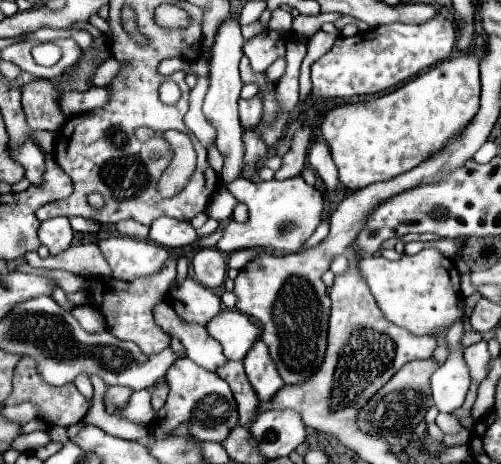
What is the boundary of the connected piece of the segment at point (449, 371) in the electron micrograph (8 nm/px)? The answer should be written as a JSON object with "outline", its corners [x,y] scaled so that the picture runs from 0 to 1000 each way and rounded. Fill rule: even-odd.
{"outline":[[[912,694],[892,711],[892,741],[896,741],[896,772],[892,780],[868,797],[860,810],[860,841],[864,862],[876,888],[904,888],[924,875],[932,841],[936,841],[936,793],[924,776],[920,754],[920,724],[924,698]]]}

